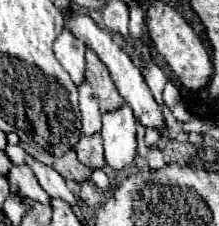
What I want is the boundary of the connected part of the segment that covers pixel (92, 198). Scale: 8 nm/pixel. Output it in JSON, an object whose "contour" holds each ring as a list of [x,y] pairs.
{"contour":[[[85,180],[85,182],[81,184],[79,196],[81,196],[81,200],[83,200],[87,206],[97,206],[99,200],[101,200],[101,192],[97,190],[97,186],[95,186],[91,180]]]}

